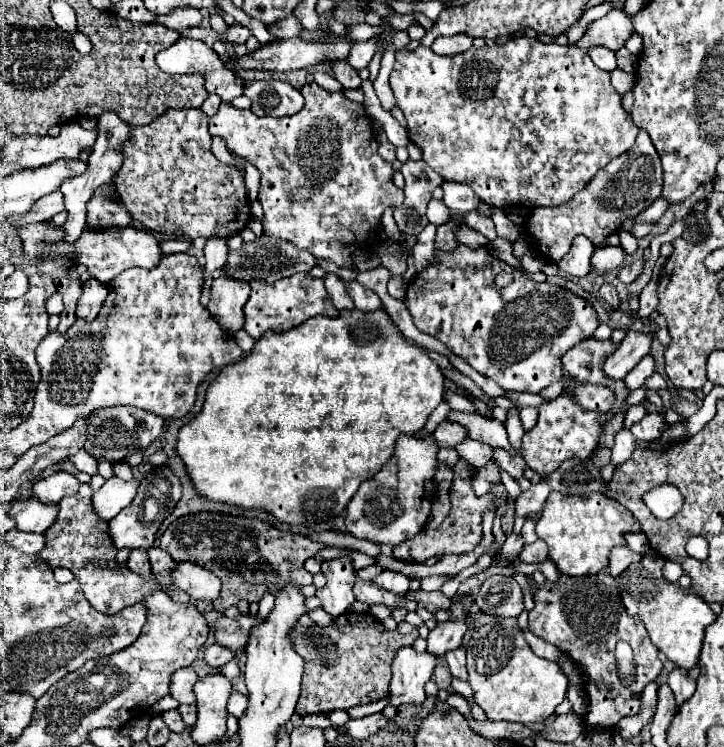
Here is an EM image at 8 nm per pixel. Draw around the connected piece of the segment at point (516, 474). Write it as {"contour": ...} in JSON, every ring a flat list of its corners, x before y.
{"contour":[[495,449,493,459,495,459,495,463,497,463,501,469,505,469,513,479,523,477,523,473,525,473,525,469,527,469,527,463,525,463,521,457,509,455,505,449]]}

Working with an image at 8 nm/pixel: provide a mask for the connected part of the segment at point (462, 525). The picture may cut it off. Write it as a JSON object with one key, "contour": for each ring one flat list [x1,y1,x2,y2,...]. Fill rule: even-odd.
{"contour":[[459,459,455,463,455,479,453,479,453,487,451,487,451,511,449,515,443,519,443,523,439,525,439,529,427,529,427,531,421,531,421,535,415,535,413,539,407,539,405,543,393,547,393,557,399,559,399,561,405,561,405,559,413,559,417,563,423,563,425,557,433,557,433,555,447,555,447,553,455,553,455,555,461,555,461,553,469,553,473,551,479,541,481,541,481,519,487,509,491,509,495,503,493,499,477,499,473,495,473,485,469,483,469,471,475,471,473,467,469,467,463,459]]}

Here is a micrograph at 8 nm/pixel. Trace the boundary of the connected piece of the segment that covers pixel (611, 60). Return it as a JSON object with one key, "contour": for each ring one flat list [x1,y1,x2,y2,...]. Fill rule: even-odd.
{"contour":[[591,47,587,49,589,57,593,59,593,63,603,69,603,71,613,71,617,69,617,59,615,59,615,51,609,51,605,47]]}

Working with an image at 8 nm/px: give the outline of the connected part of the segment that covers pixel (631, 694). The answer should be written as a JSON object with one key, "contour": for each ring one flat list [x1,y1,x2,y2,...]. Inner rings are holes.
{"contour":[[601,571,597,575,585,575,585,577,567,577,561,575,559,583,549,583,545,587,539,587,535,593,535,607,529,611,529,629,531,633,535,633,537,637,553,643,555,647,559,647,565,655,569,655,571,661,579,663,585,671,587,677,587,691,589,691,589,711,585,715,585,723,591,727,601,727,601,729,611,729,613,725,617,725,617,721,625,715,637,715,637,711,641,709,641,691,649,681,655,681,663,663,659,659,659,651,657,647,651,643,649,633,645,631,641,619,629,615,621,603,621,595,619,595,619,587,617,581],[617,641,627,641,633,647,633,657,635,657,635,681,625,685,617,673,617,661,615,661,615,643]]}

